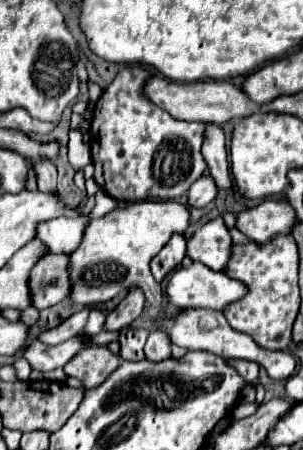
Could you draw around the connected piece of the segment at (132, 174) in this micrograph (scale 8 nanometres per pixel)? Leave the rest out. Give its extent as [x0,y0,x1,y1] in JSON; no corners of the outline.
[90,65,208,203]

